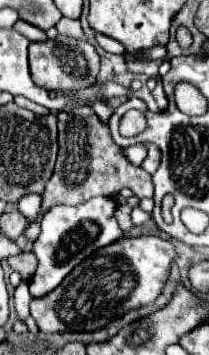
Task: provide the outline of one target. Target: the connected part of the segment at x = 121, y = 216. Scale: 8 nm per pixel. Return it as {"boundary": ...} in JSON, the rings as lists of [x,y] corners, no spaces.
{"boundary":[[[118,206],[118,208],[116,208],[116,222],[118,222],[118,226],[120,226],[124,232],[128,232],[128,230],[132,228],[130,212],[132,212],[130,206]]]}

